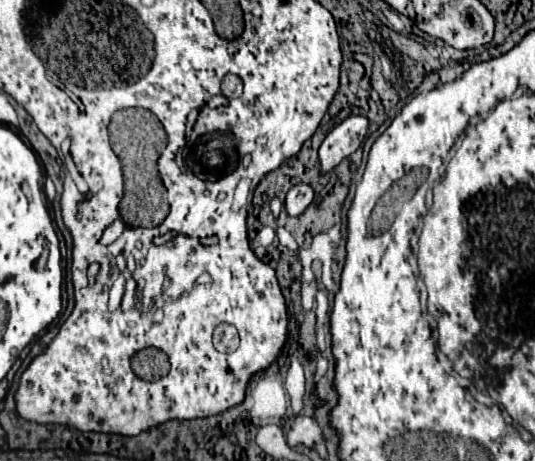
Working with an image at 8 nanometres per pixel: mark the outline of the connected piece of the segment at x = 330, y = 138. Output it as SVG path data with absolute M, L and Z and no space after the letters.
M350 116L338 124L321 144L318 157L322 174L332 172L344 158L354 154L368 132L368 118Z

